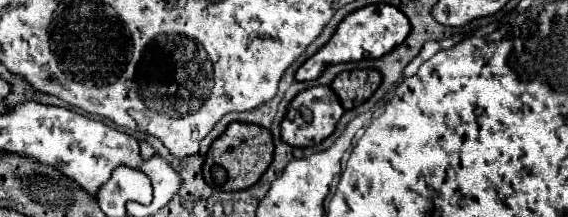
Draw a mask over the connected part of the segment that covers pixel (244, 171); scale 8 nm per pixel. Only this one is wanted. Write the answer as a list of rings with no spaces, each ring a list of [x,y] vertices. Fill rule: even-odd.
[[[231,123],[223,135],[219,135],[211,149],[207,151],[205,157],[205,165],[203,165],[203,177],[205,181],[219,191],[241,191],[251,187],[253,183],[259,181],[259,177],[267,171],[271,159],[273,159],[273,139],[269,129],[263,129],[259,125],[251,125],[251,123]],[[231,127],[243,127],[243,133],[239,133],[239,137],[243,137],[243,141],[231,141]],[[213,167],[221,167],[225,171],[225,175],[213,175]]]

